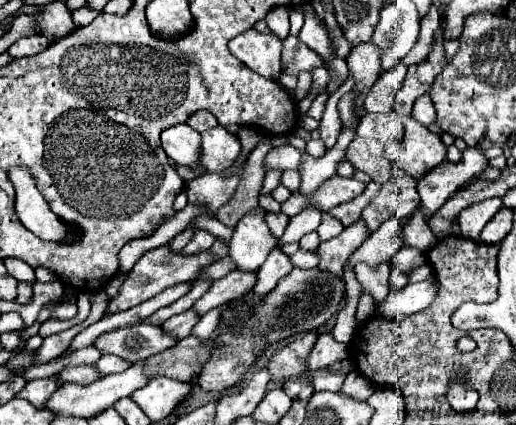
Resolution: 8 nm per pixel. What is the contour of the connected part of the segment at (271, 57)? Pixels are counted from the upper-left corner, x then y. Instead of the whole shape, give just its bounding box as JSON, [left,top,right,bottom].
[228,28,282,80]

